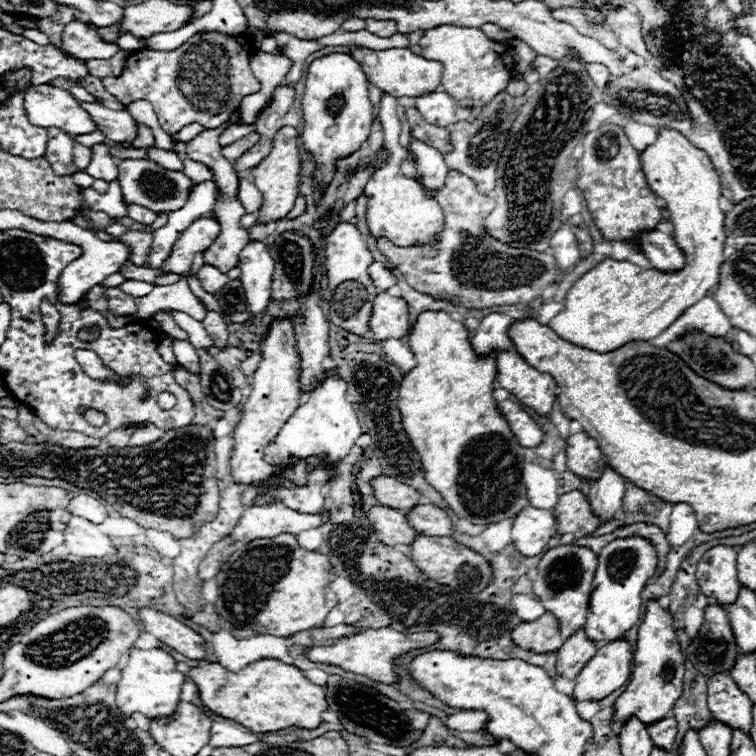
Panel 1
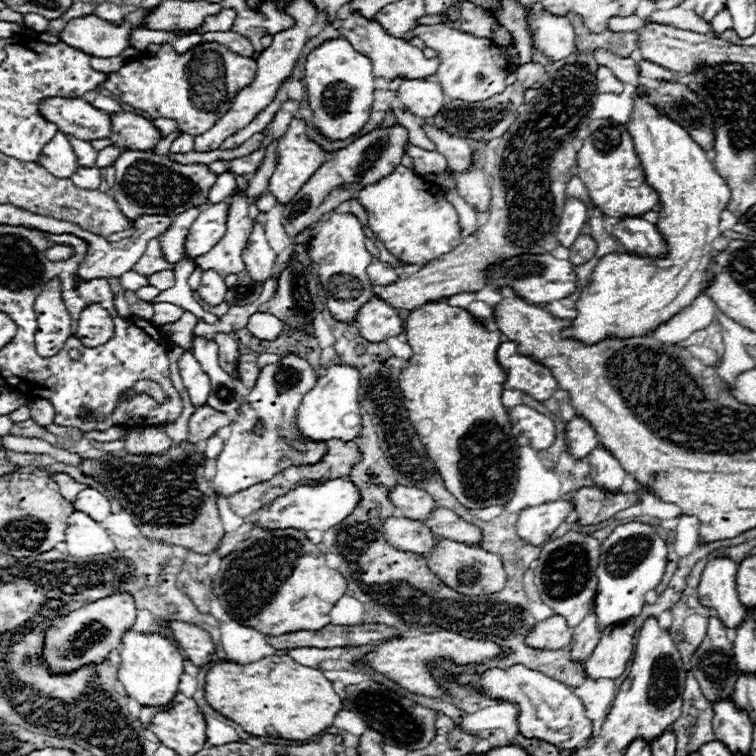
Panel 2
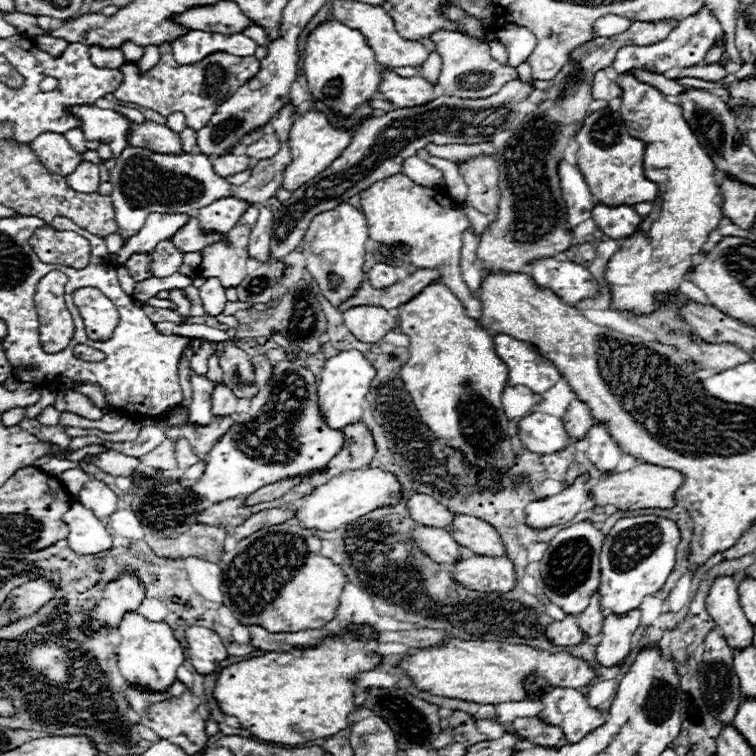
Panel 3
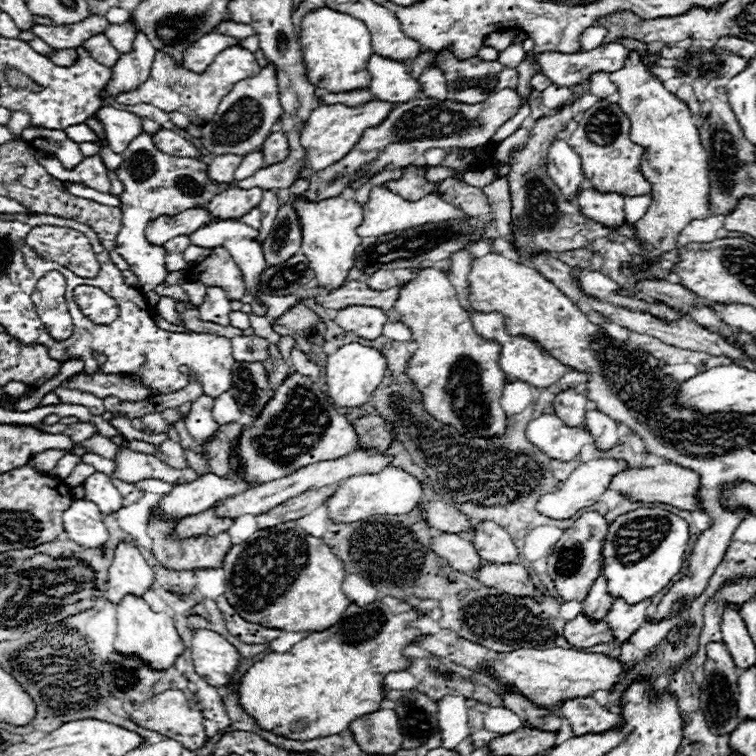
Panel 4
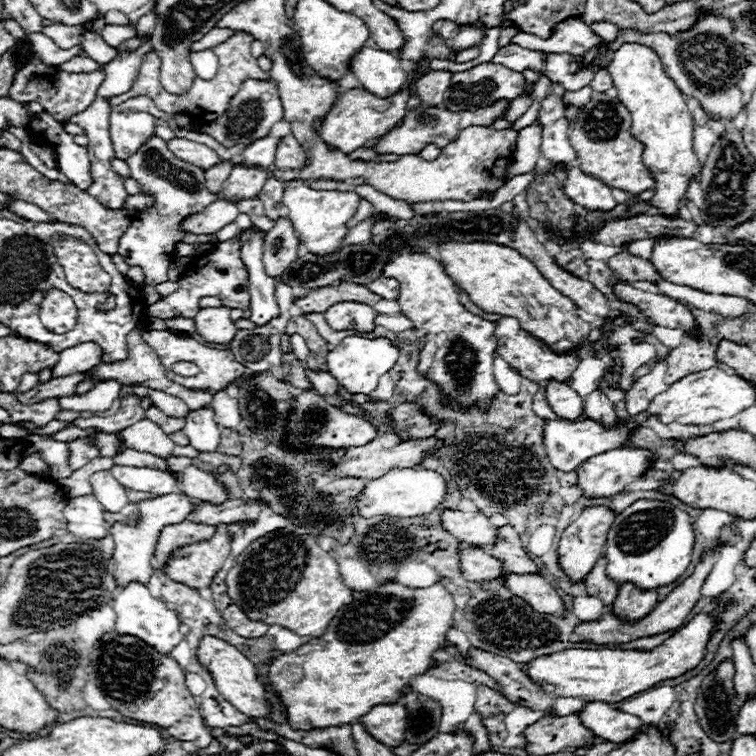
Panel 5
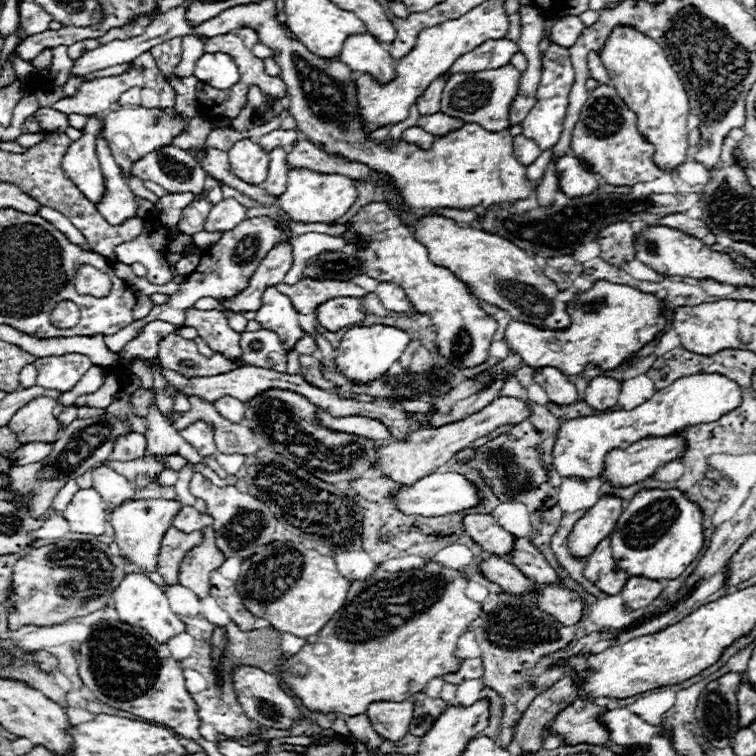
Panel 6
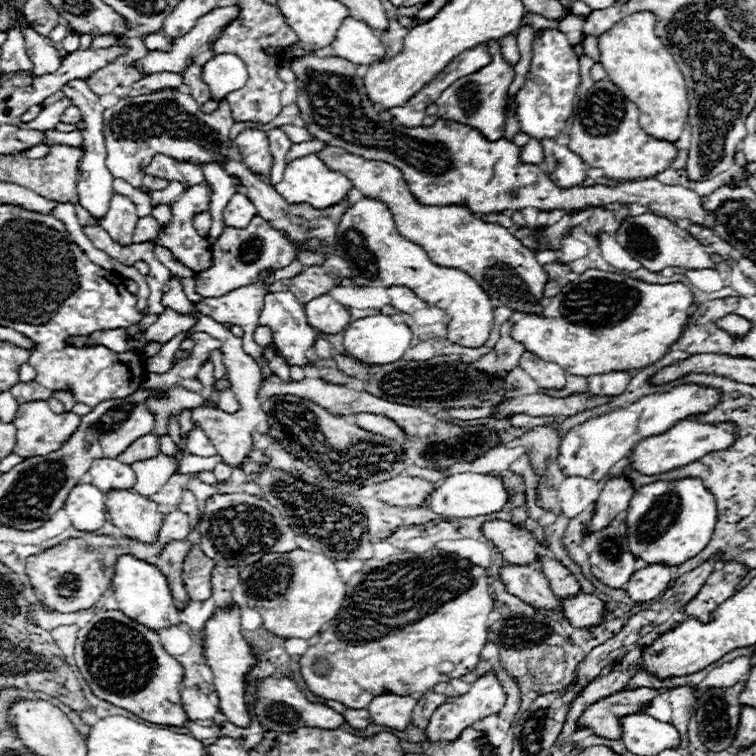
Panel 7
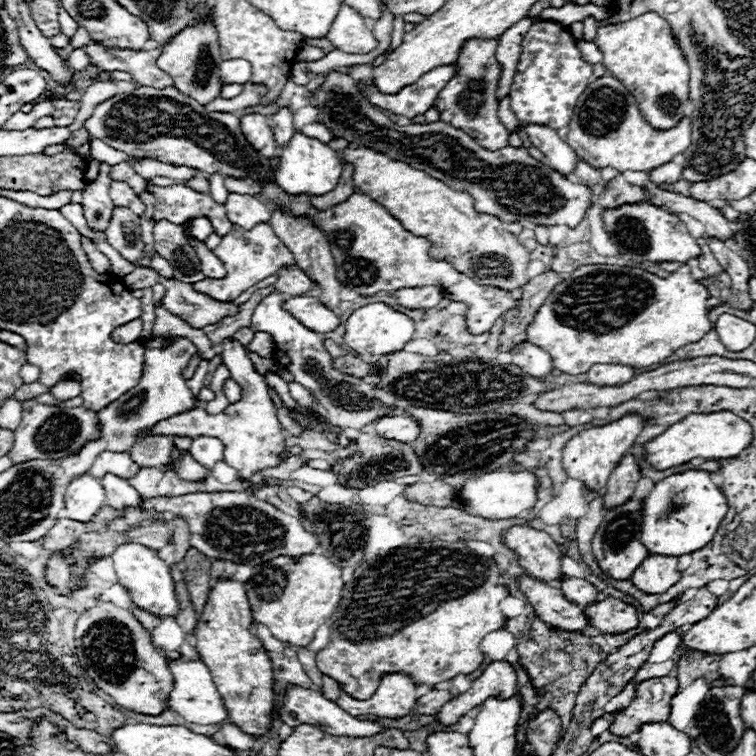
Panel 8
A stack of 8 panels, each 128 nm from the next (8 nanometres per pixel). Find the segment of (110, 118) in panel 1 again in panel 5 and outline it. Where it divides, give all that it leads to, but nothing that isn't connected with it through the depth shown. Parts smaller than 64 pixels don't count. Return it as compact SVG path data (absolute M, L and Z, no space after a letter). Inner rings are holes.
M174 138L168 142L168 148L180 158L180 160L186 160L186 162L192 162L192 164L198 164L198 168L206 170L206 168L212 168L216 164L222 162L222 158L208 146L204 144L198 144L198 142L192 142L192 140L184 140L184 138Z

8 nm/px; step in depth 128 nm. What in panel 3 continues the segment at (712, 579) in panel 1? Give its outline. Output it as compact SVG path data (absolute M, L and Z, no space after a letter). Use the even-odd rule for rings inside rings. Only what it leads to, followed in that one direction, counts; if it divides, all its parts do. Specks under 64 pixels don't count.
M722 576L712 584L706 598L706 608L732 650L740 650L752 644L754 628L740 608L738 588L732 578Z

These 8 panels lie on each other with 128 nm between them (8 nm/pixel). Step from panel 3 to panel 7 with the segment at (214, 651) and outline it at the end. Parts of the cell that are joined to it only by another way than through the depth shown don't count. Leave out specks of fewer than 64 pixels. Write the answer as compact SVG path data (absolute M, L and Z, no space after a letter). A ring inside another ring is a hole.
M266 678L266 680L258 682L254 716L264 728L276 730L276 732L286 732L286 734L294 732L294 728L302 728L302 724L310 724L314 728L326 728L326 730L334 730L334 728L340 728L342 724L346 724L344 716L338 714L336 710L332 710L320 702L310 702L304 696L302 688L290 678Z

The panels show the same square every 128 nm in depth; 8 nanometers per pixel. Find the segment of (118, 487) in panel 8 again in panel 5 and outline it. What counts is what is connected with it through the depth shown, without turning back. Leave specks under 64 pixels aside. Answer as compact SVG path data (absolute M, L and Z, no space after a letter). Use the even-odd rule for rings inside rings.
M174 492L174 494L166 494L166 496L156 496L156 498L142 500L136 504L136 510L140 512L140 520L136 524L116 522L110 528L110 534L114 536L114 542L116 542L116 548L114 548L116 572L114 572L114 576L120 586L128 584L130 580L142 580L142 584L146 584L150 580L150 576L154 574L150 560L154 556L156 542L158 542L162 528L168 524L178 524L178 522L186 520L186 516L192 512L192 508L194 508L194 504L190 502L190 498L186 494Z

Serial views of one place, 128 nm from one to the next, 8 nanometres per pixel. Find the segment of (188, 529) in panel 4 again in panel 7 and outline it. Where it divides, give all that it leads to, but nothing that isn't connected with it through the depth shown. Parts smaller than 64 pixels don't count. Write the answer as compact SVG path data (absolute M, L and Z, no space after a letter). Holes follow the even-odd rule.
M174 540L164 548L164 552L156 564L158 568L162 568L162 572L166 572L166 578L172 588L172 596L174 596L178 610L182 610L188 602L188 594L186 594L184 582L182 582L182 562L184 562L188 550L190 550L188 540Z

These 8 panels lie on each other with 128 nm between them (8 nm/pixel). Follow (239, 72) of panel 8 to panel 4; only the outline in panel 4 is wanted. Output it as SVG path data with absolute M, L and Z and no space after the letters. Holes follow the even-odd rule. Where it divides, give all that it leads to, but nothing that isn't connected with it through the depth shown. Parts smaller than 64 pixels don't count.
M210 32L198 44L192 44L184 52L184 68L202 74L214 62L214 58L228 46L244 46L250 52L256 52L258 50L258 36L252 36L246 40L234 40L230 36Z

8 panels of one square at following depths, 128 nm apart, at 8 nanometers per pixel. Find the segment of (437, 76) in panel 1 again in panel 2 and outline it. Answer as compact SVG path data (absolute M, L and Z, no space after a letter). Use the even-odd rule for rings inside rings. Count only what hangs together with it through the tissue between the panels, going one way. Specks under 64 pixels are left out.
M360 12L350 14L340 28L342 36L346 36L350 40L350 44L354 44L354 48L358 48L358 52L362 52L364 56L370 56L372 64L374 64L374 76L384 76L384 78L396 78L396 76L406 76L406 78L426 78L426 76L434 76L438 70L438 58L428 60L424 56L424 52L416 46L412 46L410 42L404 42L402 38L394 38L390 36L376 20L368 20L364 18Z

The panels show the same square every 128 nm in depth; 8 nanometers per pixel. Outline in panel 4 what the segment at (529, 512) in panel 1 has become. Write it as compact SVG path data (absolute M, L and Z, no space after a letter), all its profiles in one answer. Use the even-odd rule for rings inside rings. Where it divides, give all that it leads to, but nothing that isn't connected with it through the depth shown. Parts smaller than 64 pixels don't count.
M598 458L598 460L588 460L584 464L580 464L572 474L570 478L566 480L566 484L554 492L554 494L546 494L538 500L536 508L538 512L542 512L544 516L550 516L550 518L570 518L576 510L580 508L586 508L586 506L592 506L596 502L600 502L600 496L608 490L612 478L620 472L628 470L628 462L626 460L614 460L614 458Z

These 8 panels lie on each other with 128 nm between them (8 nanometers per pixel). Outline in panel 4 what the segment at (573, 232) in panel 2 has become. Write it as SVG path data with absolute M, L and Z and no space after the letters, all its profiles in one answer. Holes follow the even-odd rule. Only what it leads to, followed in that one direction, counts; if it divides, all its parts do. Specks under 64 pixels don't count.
M556 138L548 150L548 172L564 196L572 198L578 192L584 178L580 170L580 158L562 138Z

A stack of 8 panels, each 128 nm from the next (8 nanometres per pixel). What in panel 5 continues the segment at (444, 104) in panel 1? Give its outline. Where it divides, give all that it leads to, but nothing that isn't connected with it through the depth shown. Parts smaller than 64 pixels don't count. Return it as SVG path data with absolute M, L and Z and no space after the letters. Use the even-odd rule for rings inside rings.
M364 46L352 56L350 70L366 90L382 98L398 92L408 78L408 74L400 70L396 54L372 46Z

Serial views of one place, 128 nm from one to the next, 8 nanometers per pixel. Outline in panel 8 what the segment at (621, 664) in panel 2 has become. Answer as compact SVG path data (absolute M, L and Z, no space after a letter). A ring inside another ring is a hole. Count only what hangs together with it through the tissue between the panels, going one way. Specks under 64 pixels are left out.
M650 554L636 568L632 582L648 594L660 594L660 592L666 592L670 586L674 586L680 578L682 578L682 572L678 572L676 556Z

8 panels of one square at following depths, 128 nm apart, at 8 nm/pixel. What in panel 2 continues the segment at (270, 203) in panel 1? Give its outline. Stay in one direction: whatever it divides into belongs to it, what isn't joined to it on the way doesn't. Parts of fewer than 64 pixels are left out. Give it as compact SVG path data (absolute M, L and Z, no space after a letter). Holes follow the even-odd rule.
M294 120L290 124L290 128L286 130L286 134L280 138L278 166L276 166L276 172L272 174L268 190L278 198L280 204L286 204L294 198L294 194L302 188L302 184L306 184L306 180L310 180L310 176L328 160L332 160L332 154L322 150L322 146L318 146L314 140L308 138L306 122L304 120Z

